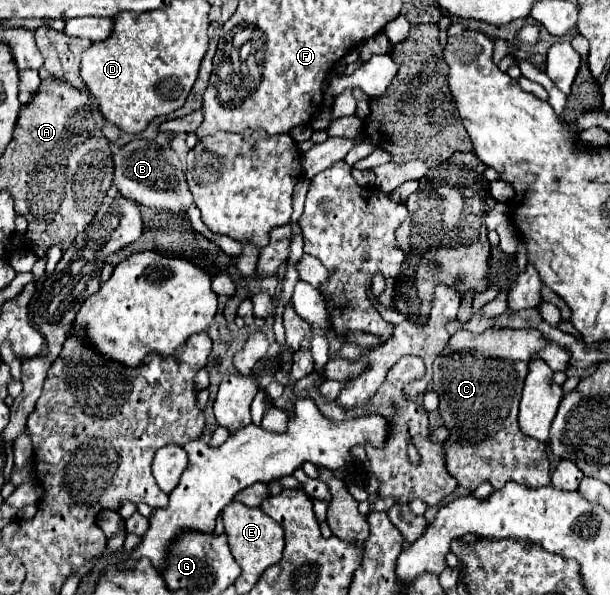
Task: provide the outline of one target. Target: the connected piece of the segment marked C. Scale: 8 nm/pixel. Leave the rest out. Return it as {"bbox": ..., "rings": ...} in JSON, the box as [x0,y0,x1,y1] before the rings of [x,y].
{"bbox":[434,327,568,491],"rings":[[[490,327],[484,333],[470,333],[466,329],[458,329],[442,355],[438,357],[438,365],[434,365],[434,391],[440,397],[440,413],[442,421],[450,431],[450,437],[444,441],[444,461],[448,473],[458,481],[466,491],[476,491],[484,481],[490,481],[494,489],[500,489],[506,481],[516,481],[530,489],[540,489],[550,485],[550,461],[546,455],[546,445],[522,435],[518,427],[518,403],[522,393],[522,383],[528,373],[528,361],[540,355],[546,363],[550,363],[552,371],[560,371],[568,367],[568,353],[558,345],[548,345],[544,337],[536,329],[496,329]]]}

